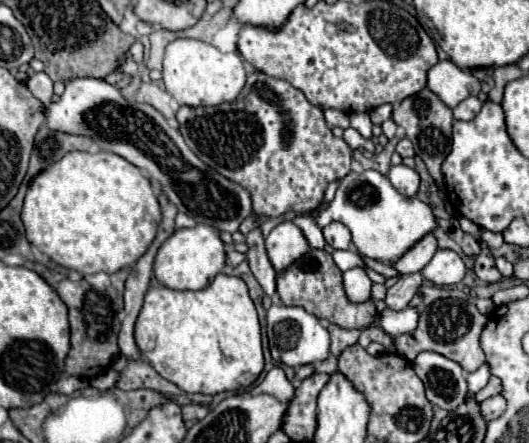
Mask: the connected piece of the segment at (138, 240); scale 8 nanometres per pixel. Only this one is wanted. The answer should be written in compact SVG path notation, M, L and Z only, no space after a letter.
M72 151L58 163L48 165L42 173L38 173L38 177L32 179L24 199L22 221L28 241L46 253L54 263L76 269L82 275L92 275L98 271L116 273L122 267L136 263L154 241L156 229L162 221L162 211L150 179L144 177L136 165L108 151L94 155Z

